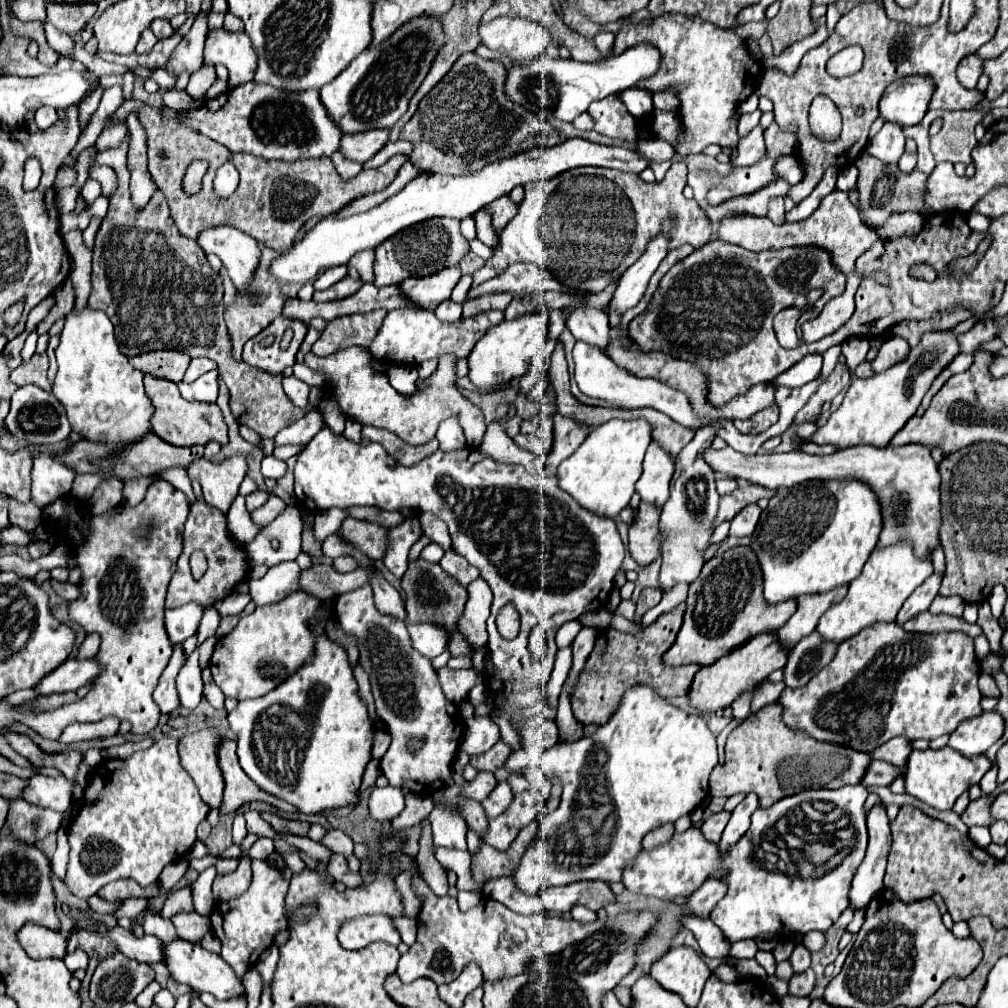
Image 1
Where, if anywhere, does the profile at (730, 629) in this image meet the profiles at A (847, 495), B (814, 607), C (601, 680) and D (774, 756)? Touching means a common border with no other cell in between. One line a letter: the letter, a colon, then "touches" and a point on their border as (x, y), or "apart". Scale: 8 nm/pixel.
A: touches (763, 580)
B: touches (790, 616)
C: touches (676, 637)
D: apart

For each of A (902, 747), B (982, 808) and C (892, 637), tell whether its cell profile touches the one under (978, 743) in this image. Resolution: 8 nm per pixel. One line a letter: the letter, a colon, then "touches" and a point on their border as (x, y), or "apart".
A: apart
B: apart
C: touches (965, 720)

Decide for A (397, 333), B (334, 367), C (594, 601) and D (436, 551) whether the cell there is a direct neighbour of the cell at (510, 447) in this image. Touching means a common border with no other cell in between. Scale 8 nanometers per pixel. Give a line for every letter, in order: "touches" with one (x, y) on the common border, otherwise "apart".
A: apart
B: touches (483, 437)
C: touches (491, 456)
D: apart

